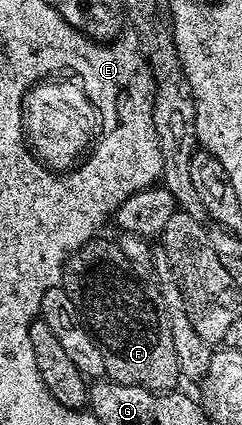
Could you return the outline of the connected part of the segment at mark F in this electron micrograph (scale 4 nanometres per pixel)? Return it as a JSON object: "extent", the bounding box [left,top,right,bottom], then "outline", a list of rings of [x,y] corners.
{"extent":[65,236,180,392],"outline":[[[96,236],[66,262],[65,273],[98,274],[91,282],[73,287],[74,302],[86,329],[98,342],[104,356],[106,378],[111,382],[142,386],[145,390],[170,392],[180,382],[176,344],[172,340],[173,325],[162,319],[158,302],[138,282],[130,278],[114,278],[114,274],[131,273],[132,267],[117,241]]]}

